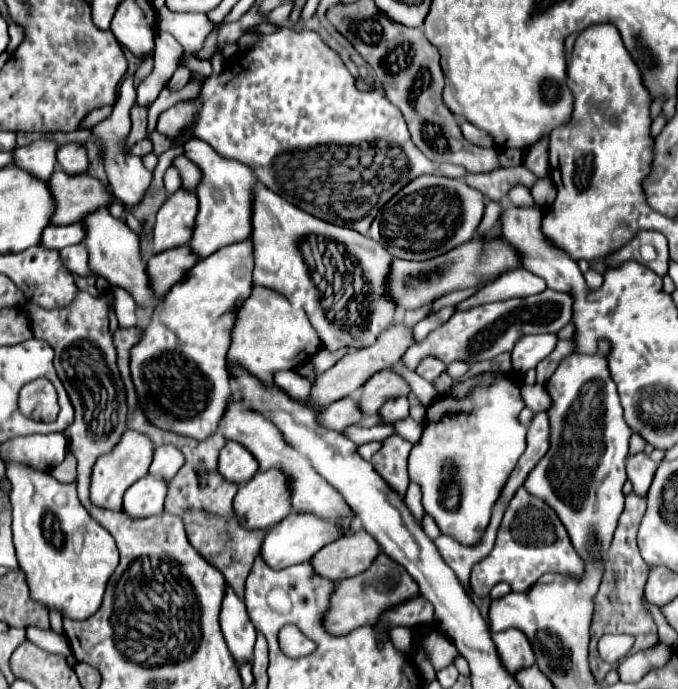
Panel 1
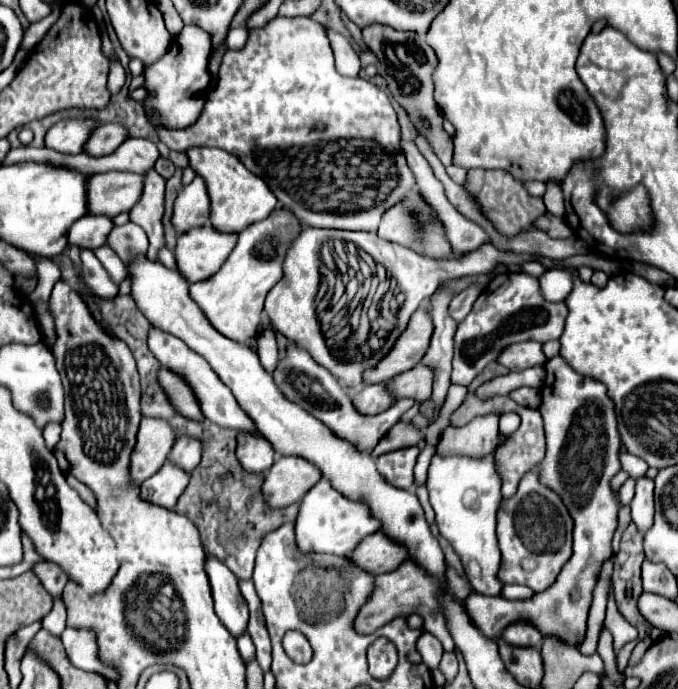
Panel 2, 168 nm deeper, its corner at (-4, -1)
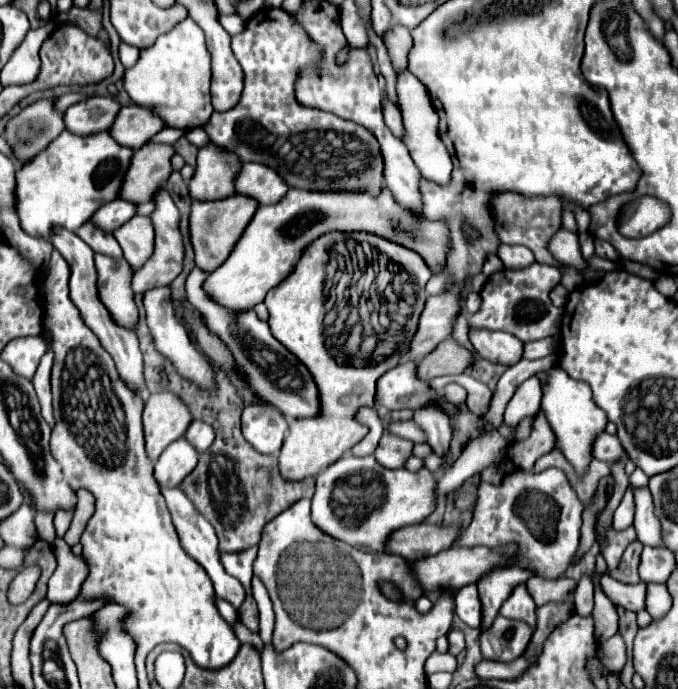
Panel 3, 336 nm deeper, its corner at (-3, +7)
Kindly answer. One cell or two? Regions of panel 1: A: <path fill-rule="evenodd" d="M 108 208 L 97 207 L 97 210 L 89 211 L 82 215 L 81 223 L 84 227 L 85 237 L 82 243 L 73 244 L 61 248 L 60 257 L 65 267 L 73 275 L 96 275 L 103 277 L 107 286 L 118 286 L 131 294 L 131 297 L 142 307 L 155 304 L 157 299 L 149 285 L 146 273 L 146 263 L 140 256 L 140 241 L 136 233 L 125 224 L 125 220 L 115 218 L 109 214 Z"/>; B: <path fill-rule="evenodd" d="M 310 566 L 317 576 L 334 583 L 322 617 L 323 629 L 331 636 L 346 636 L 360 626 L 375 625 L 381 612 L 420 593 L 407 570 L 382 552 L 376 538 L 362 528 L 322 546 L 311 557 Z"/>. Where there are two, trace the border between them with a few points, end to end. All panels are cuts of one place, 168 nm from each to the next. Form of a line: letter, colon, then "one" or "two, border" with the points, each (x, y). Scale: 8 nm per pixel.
A: two, border (82, 242), (86, 249), (87, 265), (91, 273)
B: two, border (381, 552), (360, 573), (342, 577), (333, 582)

